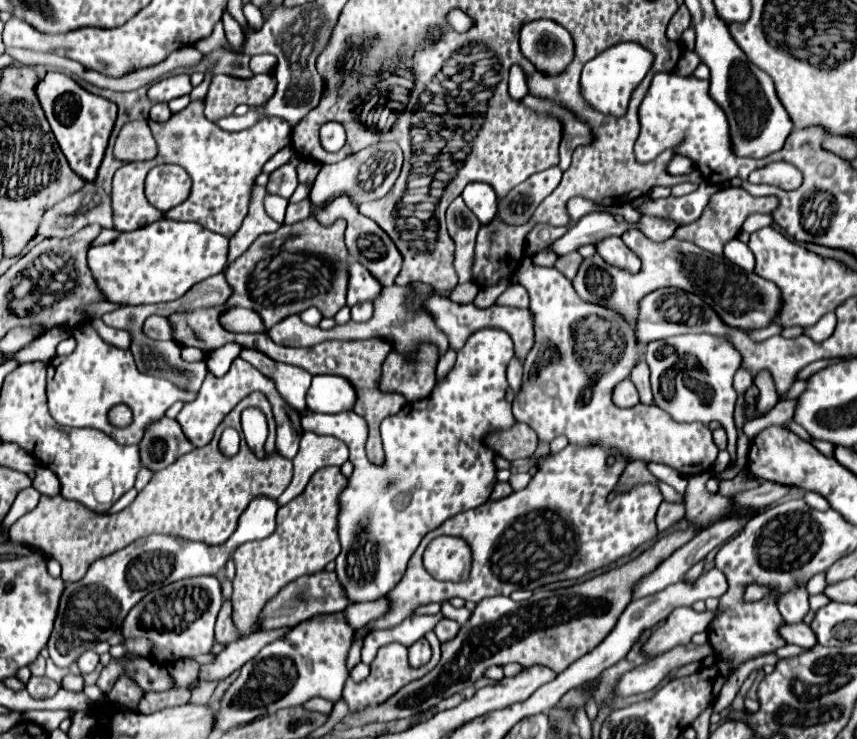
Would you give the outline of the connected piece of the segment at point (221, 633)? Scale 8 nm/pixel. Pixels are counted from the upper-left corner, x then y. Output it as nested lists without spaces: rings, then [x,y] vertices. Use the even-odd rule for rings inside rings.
[[[224,599],[218,621],[216,621],[216,643],[230,645],[236,639],[240,639],[240,633],[236,631],[234,623],[232,623],[232,603],[228,599]]]

